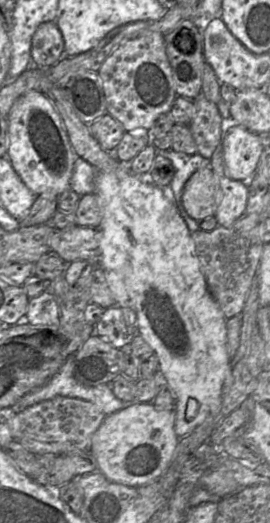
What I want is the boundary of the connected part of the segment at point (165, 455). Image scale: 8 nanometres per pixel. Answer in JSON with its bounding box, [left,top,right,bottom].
[90,402,180,487]

